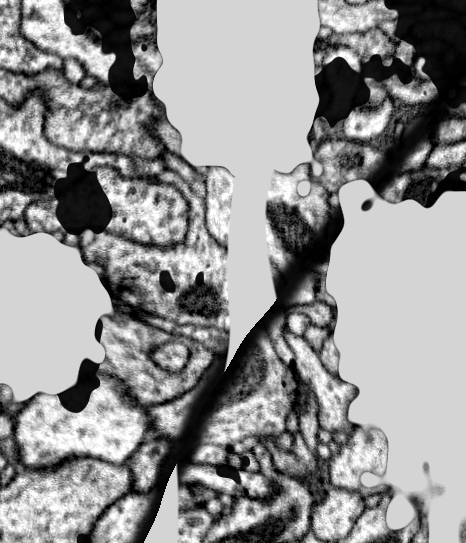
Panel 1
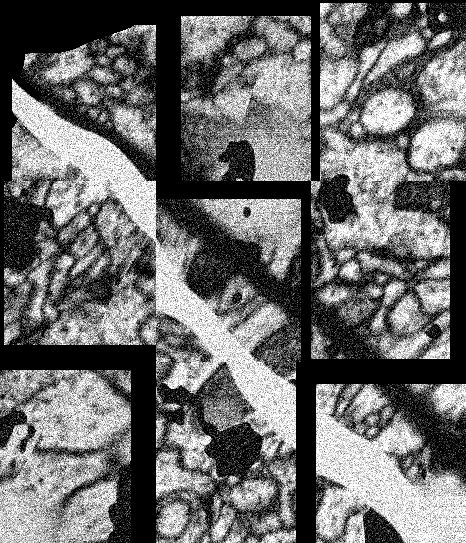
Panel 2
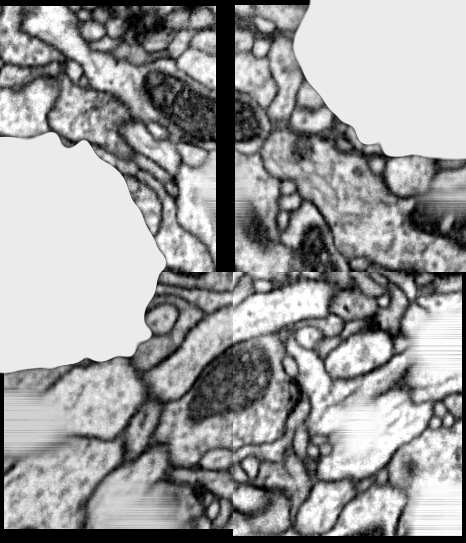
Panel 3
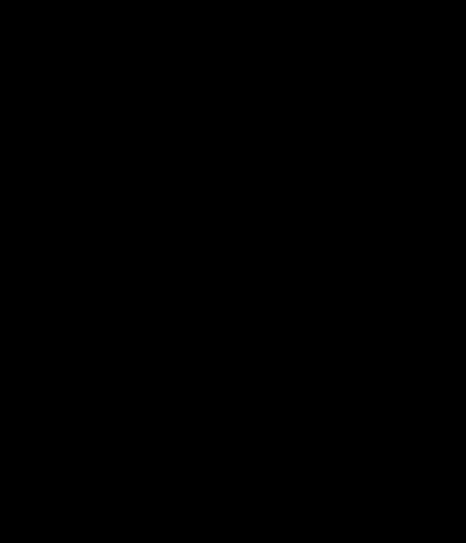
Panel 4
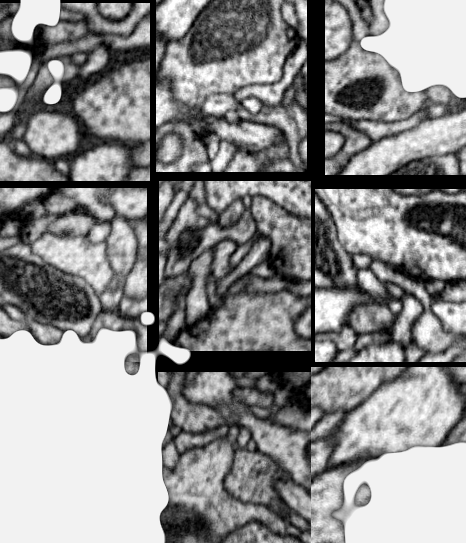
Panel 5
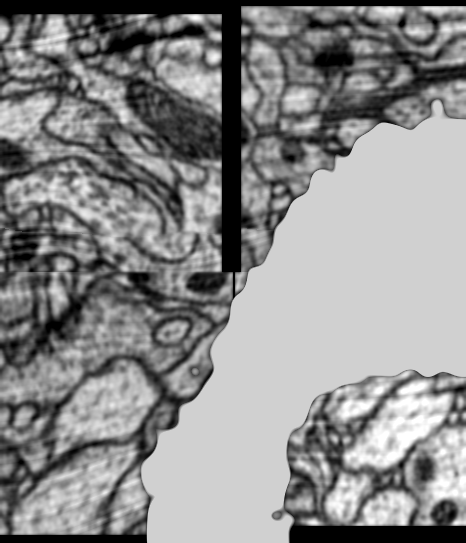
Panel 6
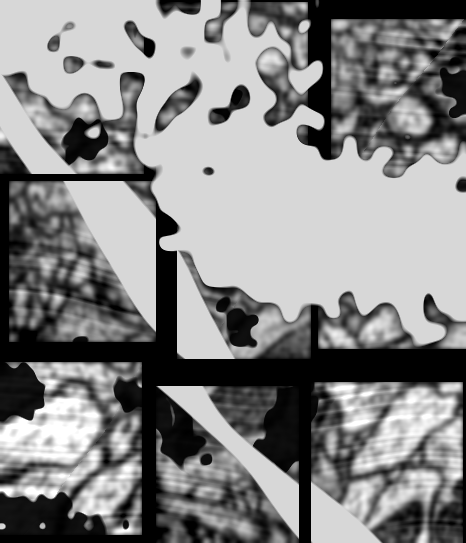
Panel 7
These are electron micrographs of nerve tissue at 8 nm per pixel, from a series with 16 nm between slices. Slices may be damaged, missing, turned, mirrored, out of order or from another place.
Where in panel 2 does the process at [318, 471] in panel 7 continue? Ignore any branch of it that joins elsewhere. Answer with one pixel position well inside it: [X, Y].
[290, 478]

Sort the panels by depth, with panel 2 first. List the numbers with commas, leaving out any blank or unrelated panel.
2, 5, 6, 3, 7, 1

